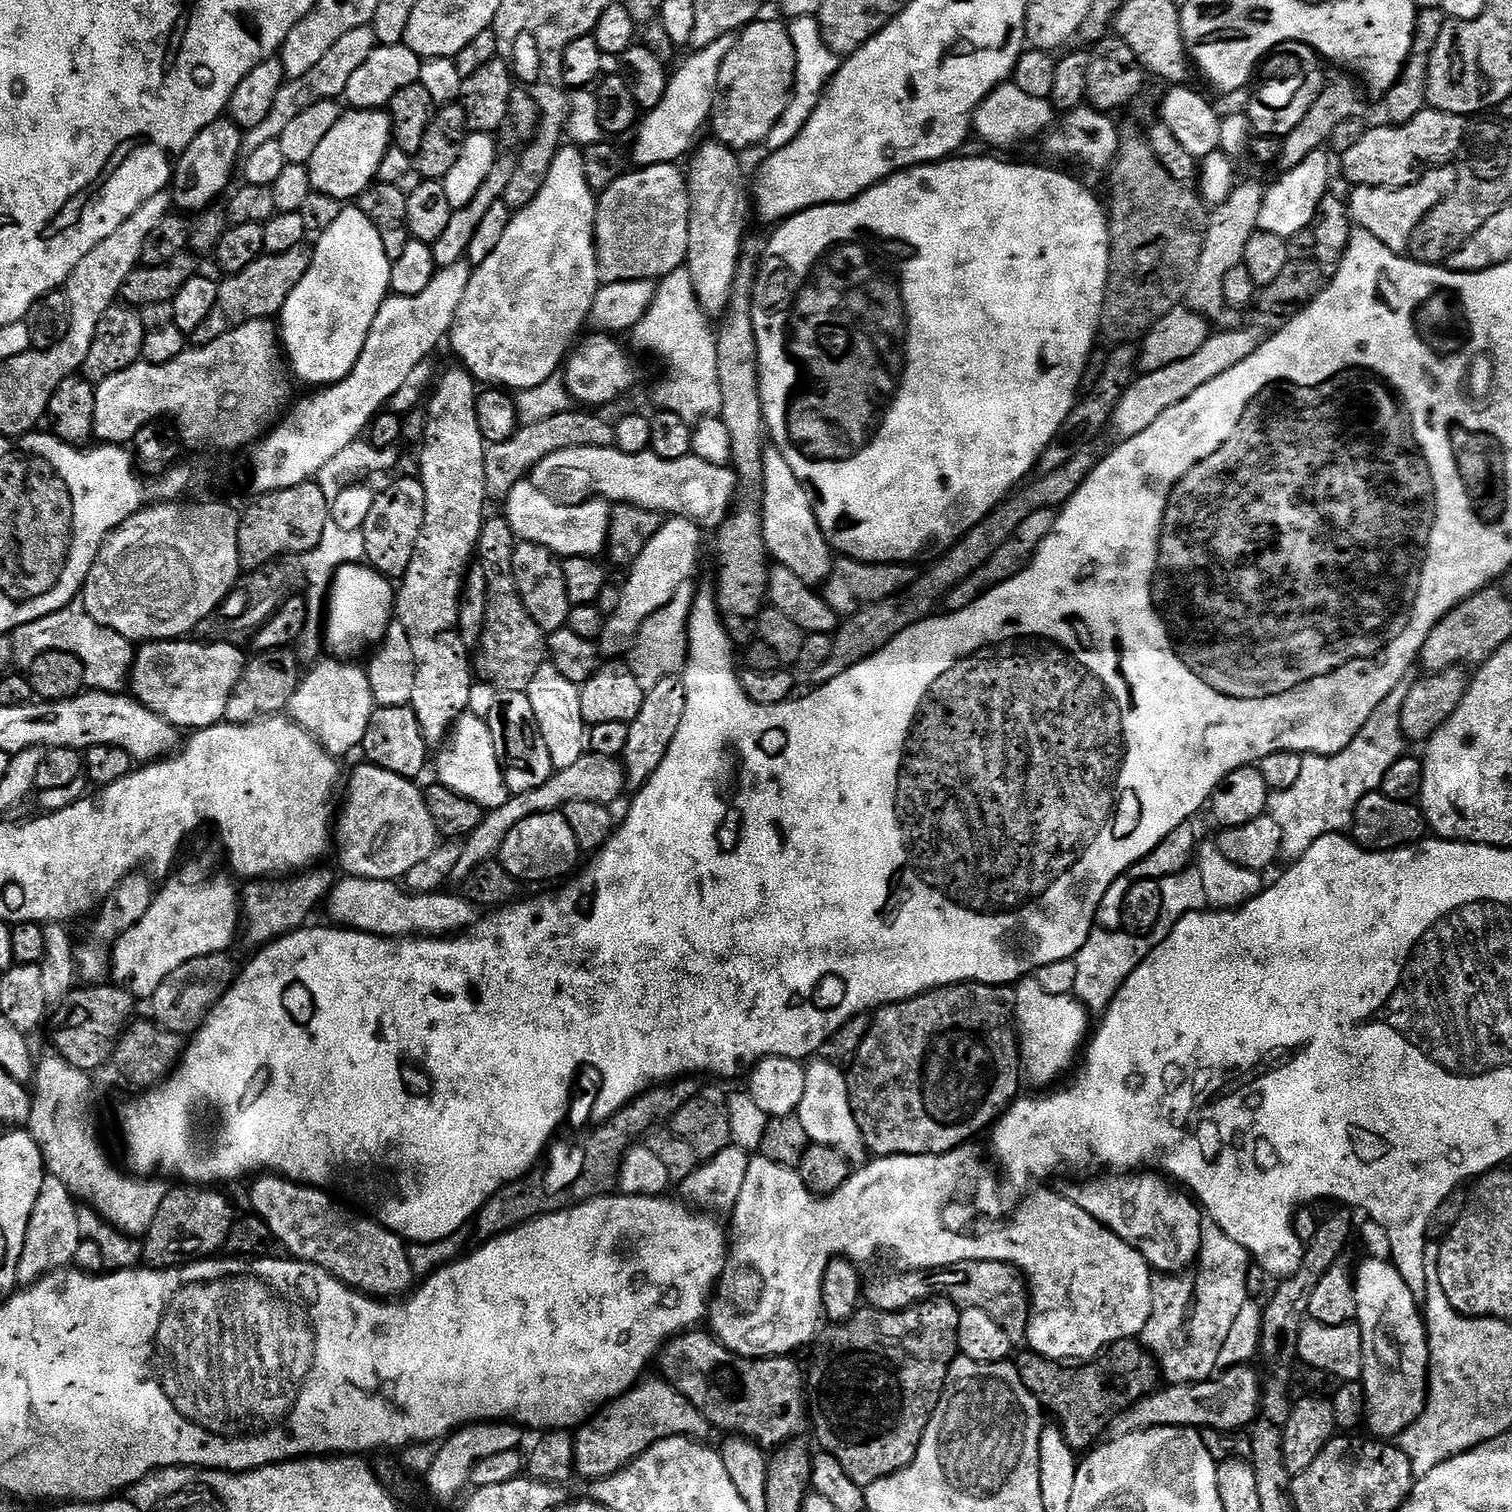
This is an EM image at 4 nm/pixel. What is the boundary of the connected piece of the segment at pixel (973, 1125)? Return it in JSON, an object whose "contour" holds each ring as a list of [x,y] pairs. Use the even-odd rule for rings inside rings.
{"contour":[[[965,982],[963,984],[947,984],[945,988],[931,988],[929,992],[924,992],[921,996],[915,996],[909,1000],[902,1000],[899,1004],[887,1004],[885,1008],[875,1009],[872,1016],[872,1025],[866,1034],[866,1042],[862,1042],[862,1050],[854,1058],[851,1068],[847,1069],[848,1093],[850,1094],[850,1106],[854,1110],[854,1118],[858,1122],[858,1130],[862,1130],[864,1147],[873,1157],[878,1156],[941,1156],[947,1152],[952,1152],[956,1148],[967,1145],[968,1139],[975,1132],[991,1129],[994,1121],[1004,1115],[1005,1108],[1021,1095],[1022,1089],[1022,1069],[1020,1067],[1020,1041],[1016,1031],[1016,994],[1011,987],[1002,984],[977,984],[975,982]]]}

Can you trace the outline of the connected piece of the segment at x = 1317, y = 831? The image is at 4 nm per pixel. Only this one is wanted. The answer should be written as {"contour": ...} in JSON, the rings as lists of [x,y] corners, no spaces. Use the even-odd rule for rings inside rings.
{"contour":[[[1414,666],[1406,670],[1406,674],[1386,694],[1386,698],[1370,714],[1366,726],[1342,750],[1333,756],[1304,756],[1302,762],[1302,774],[1298,782],[1290,786],[1285,792],[1272,792],[1268,797],[1267,815],[1282,826],[1282,850],[1281,857],[1288,862],[1295,862],[1318,842],[1318,838],[1343,833],[1351,829],[1354,810],[1358,802],[1371,792],[1379,792],[1382,786],[1382,778],[1386,778],[1386,770],[1398,762],[1406,754],[1406,737],[1402,730],[1402,706],[1410,694],[1410,690],[1416,685],[1422,675],[1421,669]]]}

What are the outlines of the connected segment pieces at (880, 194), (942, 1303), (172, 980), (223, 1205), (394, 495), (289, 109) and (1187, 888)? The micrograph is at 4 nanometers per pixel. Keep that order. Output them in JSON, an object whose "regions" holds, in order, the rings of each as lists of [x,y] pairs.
{"regions":[[[[968,156],[965,160],[960,159],[937,160],[934,164],[919,164],[917,168],[893,172],[891,176],[866,189],[861,196],[856,196],[853,200],[841,204],[819,204],[795,212],[787,220],[775,225],[776,233],[769,238],[764,260],[762,256],[758,264],[756,290],[752,294],[752,321],[760,355],[760,397],[764,407],[764,422],[770,433],[771,443],[779,448],[781,454],[790,462],[794,474],[798,474],[798,478],[810,489],[814,497],[812,502],[814,514],[818,518],[818,526],[822,534],[828,540],[828,547],[849,560],[862,560],[865,564],[916,562],[919,556],[926,555],[931,548],[940,547],[940,550],[951,548],[971,528],[978,526],[978,522],[986,519],[999,504],[1008,499],[1017,485],[1029,479],[1028,471],[1039,465],[1040,456],[1058,433],[1058,426],[1066,422],[1070,410],[1076,405],[1082,374],[1086,370],[1092,349],[1098,344],[1096,336],[1098,337],[1100,332],[1100,315],[1108,285],[1108,255],[1112,249],[1112,239],[1108,233],[1109,213],[1105,205],[1104,208],[1100,205],[1099,198],[1082,181],[1075,180],[1064,172],[1055,172],[1052,168],[1039,168],[1036,164],[1007,164],[1004,160],[987,160],[984,156]]],[[[929,1298],[921,1303],[913,1304],[911,1308],[903,1308],[901,1312],[877,1312],[875,1310],[859,1310],[844,1323],[833,1323],[819,1333],[815,1341],[816,1357],[812,1360],[812,1369],[806,1372],[806,1400],[810,1405],[810,1424],[816,1427],[816,1436],[820,1439],[819,1447],[823,1451],[834,1454],[842,1466],[846,1466],[846,1474],[854,1478],[863,1489],[869,1488],[887,1476],[893,1476],[898,1470],[905,1468],[916,1456],[918,1446],[922,1442],[922,1433],[930,1422],[934,1410],[938,1406],[940,1396],[944,1393],[944,1383],[948,1377],[950,1366],[958,1355],[958,1326],[960,1325],[961,1309],[947,1298]]],[[[215,952],[203,955],[202,958],[190,959],[158,986],[158,990],[150,998],[150,1004],[154,1010],[153,1019],[161,1028],[179,1036],[195,1035],[213,1006],[232,987],[236,977],[236,965],[234,966],[230,957],[229,953]]],[[[187,1182],[181,1183],[179,1185],[181,1188],[175,1188],[175,1186],[169,1187],[166,1198],[162,1198],[162,1206],[158,1210],[158,1218],[154,1218],[154,1222],[150,1226],[150,1230],[143,1237],[144,1242],[144,1260],[147,1261],[149,1265],[155,1266],[157,1268],[175,1268],[183,1263],[185,1263],[186,1258],[212,1258],[217,1255],[216,1252],[219,1248],[223,1249],[228,1243],[230,1238],[230,1230],[234,1226],[234,1222],[238,1218],[238,1212],[232,1209],[232,1204],[219,1192],[219,1187],[216,1186],[205,1186],[203,1184],[189,1184]]],[[[415,475],[404,476],[393,482],[389,488],[379,489],[374,498],[374,507],[366,518],[362,529],[365,538],[365,556],[371,567],[393,582],[403,580],[406,570],[410,566],[410,558],[414,558],[414,546],[418,546],[418,534],[422,534],[422,522],[426,518],[426,490],[422,482]]],[[[371,26],[350,30],[350,34],[344,35],[339,42],[334,42],[333,48],[318,61],[318,66],[314,66],[314,70],[310,70],[297,80],[288,80],[280,87],[278,98],[274,98],[274,106],[270,106],[270,114],[266,114],[266,119],[258,122],[258,126],[249,128],[243,133],[243,155],[254,154],[254,150],[258,150],[258,146],[263,146],[265,142],[279,140],[282,130],[286,130],[288,123],[294,118],[298,118],[298,114],[302,114],[302,110],[314,106],[314,102],[343,97],[354,70],[358,70],[358,66],[362,66],[362,62],[366,62],[366,58],[370,58],[370,54],[376,47],[378,47],[376,35]]],[[[1189,866],[1185,872],[1170,874],[1170,878],[1166,878],[1162,883],[1164,885],[1162,918],[1152,933],[1146,936],[1133,936],[1131,932],[1096,926],[1086,938],[1082,950],[1076,953],[1074,959],[1078,966],[1078,975],[1074,982],[1074,995],[1089,1013],[1102,1014],[1107,1010],[1120,987],[1126,982],[1126,978],[1130,978],[1130,974],[1138,970],[1138,966],[1152,953],[1152,949],[1167,938],[1168,931],[1187,912],[1203,912],[1209,907],[1206,890],[1202,890],[1202,874],[1199,867]]]]}

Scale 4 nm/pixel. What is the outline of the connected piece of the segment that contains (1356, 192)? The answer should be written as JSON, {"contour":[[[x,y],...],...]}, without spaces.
{"contour":[[[1432,166],[1405,188],[1375,188],[1374,186],[1353,187],[1352,197],[1347,197],[1348,215],[1352,217],[1353,225],[1361,232],[1374,234],[1382,246],[1391,252],[1407,253],[1408,240],[1418,230],[1418,222],[1434,210],[1452,191],[1456,183],[1456,169],[1452,166]]]}

